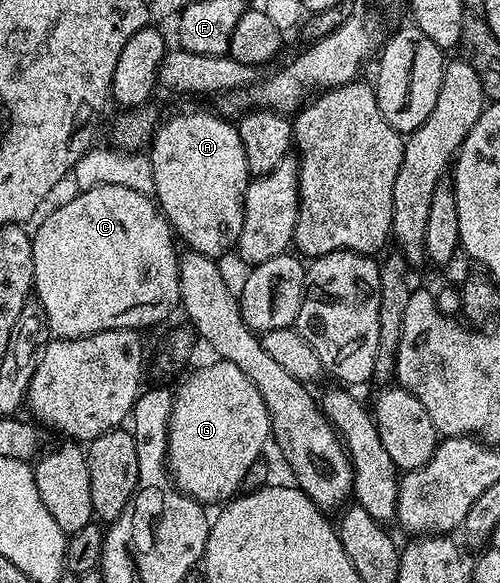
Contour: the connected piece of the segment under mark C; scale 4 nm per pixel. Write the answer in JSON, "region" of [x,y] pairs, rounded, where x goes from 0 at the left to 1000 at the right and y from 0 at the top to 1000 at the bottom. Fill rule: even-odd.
{"region":[[[196,317],[182,324],[150,329],[142,345],[126,348],[118,358],[108,358],[76,386],[76,395],[66,395],[64,444],[68,446],[68,492],[72,513],[88,527],[88,540],[96,547],[96,561],[110,580],[142,585],[154,578],[174,578],[200,568],[218,564],[274,564],[290,566],[290,557],[316,557],[346,530],[360,523],[360,472],[356,470],[358,422],[352,419],[352,401],[340,391],[324,360],[298,336],[280,333],[278,328],[260,328],[256,321]]]}

